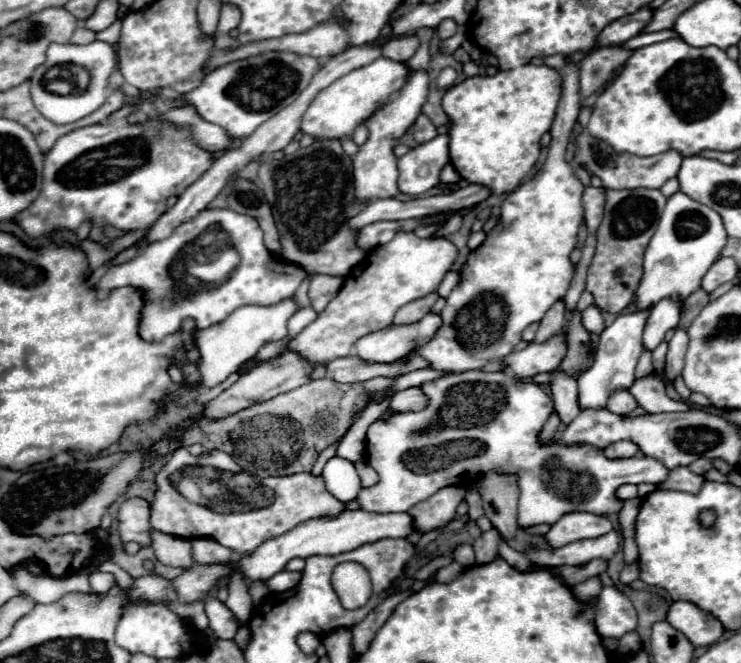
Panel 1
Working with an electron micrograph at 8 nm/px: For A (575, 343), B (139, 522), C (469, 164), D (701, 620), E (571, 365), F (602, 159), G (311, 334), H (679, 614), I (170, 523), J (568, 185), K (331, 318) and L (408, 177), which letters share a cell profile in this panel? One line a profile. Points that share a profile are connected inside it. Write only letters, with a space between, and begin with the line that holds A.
A E
B
C
D H
F
G K
I
J
L

